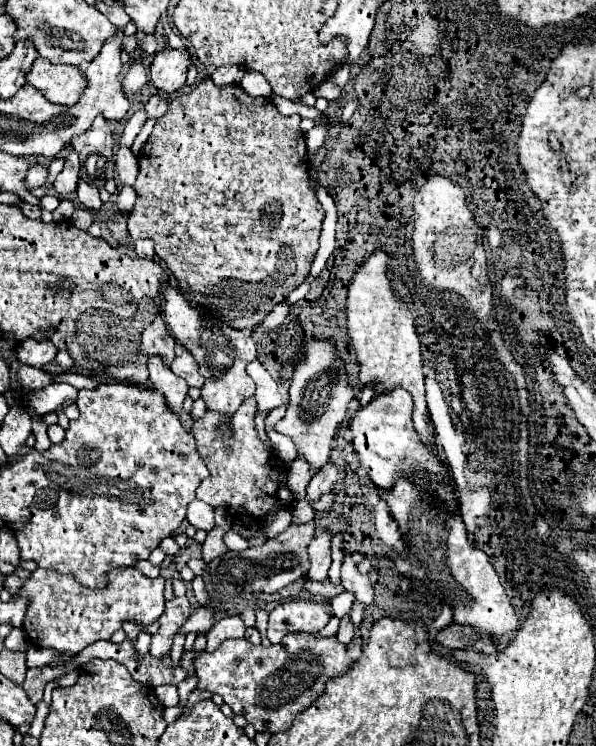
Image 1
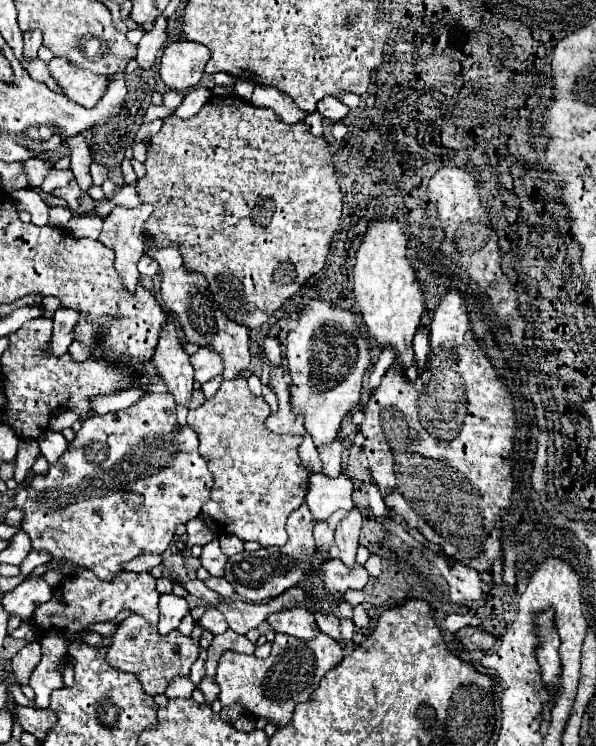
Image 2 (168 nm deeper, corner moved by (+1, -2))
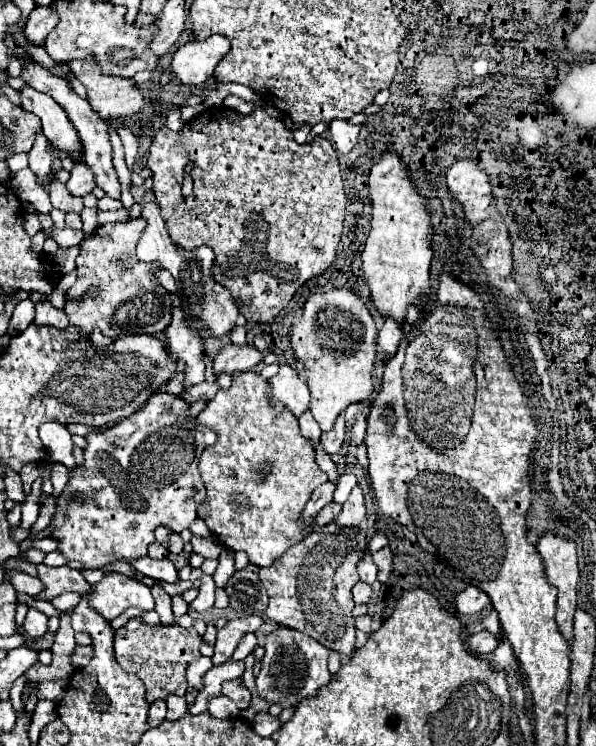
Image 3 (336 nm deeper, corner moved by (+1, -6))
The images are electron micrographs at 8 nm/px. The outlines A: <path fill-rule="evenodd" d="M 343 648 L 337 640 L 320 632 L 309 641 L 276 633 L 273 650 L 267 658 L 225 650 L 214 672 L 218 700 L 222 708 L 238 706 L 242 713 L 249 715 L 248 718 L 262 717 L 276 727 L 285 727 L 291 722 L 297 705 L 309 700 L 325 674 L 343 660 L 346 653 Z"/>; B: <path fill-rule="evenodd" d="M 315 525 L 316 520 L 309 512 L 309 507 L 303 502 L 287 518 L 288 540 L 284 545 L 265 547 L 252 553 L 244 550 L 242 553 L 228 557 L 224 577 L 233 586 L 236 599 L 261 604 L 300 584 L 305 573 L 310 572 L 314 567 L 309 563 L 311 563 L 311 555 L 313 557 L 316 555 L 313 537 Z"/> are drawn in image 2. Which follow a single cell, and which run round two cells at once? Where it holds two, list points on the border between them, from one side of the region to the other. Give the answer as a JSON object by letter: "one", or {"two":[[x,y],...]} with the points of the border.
{"A":"one","B":"one"}

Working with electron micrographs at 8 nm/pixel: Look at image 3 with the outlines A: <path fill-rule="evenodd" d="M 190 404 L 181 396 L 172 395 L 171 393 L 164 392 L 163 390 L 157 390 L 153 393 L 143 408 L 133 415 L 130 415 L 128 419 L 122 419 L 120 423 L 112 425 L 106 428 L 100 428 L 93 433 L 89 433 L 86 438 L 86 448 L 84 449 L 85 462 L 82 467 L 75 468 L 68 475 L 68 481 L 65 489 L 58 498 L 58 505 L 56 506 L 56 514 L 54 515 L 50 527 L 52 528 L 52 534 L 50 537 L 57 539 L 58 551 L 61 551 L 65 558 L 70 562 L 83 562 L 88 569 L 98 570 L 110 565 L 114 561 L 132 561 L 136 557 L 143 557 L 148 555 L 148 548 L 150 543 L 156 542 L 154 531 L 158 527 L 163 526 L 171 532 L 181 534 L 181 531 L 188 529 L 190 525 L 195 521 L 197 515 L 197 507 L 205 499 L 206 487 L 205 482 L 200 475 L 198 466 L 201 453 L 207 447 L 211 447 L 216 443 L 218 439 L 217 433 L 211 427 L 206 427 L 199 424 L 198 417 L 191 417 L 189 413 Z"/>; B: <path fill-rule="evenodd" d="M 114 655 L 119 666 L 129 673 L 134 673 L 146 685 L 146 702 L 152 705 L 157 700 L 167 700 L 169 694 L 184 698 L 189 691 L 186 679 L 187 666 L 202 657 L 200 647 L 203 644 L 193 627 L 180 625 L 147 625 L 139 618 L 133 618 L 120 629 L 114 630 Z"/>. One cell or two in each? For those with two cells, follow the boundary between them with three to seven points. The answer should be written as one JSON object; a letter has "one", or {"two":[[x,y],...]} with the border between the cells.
{"A":"one","B":"one"}

